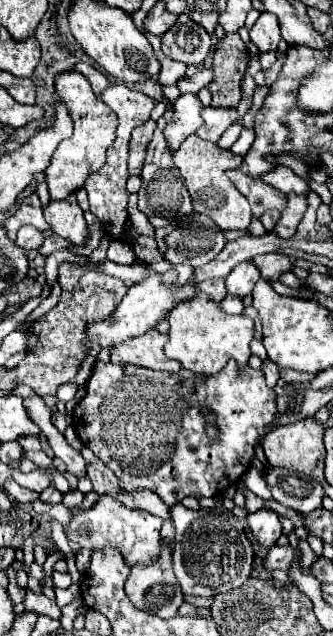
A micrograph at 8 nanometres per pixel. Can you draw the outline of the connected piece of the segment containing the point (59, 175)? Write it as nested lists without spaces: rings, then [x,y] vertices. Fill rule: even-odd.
[[[75,70],[71,72],[61,72],[57,74],[55,78],[55,88],[57,88],[57,94],[59,98],[67,104],[69,108],[69,114],[75,122],[75,132],[69,140],[61,142],[61,146],[57,146],[53,158],[51,158],[51,164],[49,168],[45,170],[45,178],[47,178],[47,188],[49,188],[49,198],[51,200],[63,200],[67,198],[69,194],[77,192],[85,178],[101,168],[105,164],[105,152],[107,148],[113,144],[113,134],[115,134],[115,126],[117,126],[117,116],[105,106],[105,102],[101,102],[87,78],[83,74],[77,74]]]

